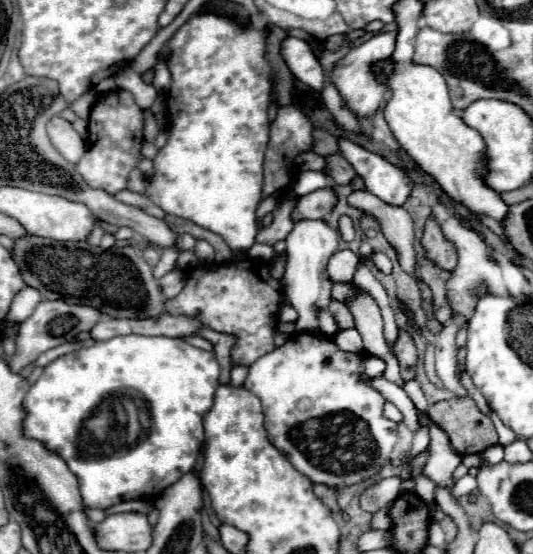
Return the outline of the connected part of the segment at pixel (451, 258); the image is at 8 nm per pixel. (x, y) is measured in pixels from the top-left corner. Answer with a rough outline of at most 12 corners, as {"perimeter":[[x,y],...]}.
{"perimeter":[[428,218],[420,244],[438,268],[452,270],[454,246]]}

